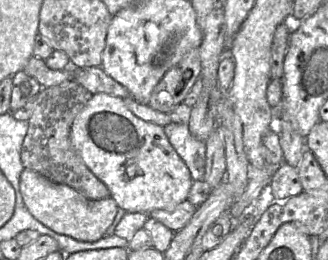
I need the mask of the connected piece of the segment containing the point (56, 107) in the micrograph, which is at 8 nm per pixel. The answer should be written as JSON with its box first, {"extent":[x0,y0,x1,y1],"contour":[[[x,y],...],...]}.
{"extent":[20,78,110,200],"contour":[[[74,78],[59,85],[41,88],[37,95],[37,105],[28,120],[29,127],[20,155],[24,168],[35,171],[54,183],[68,185],[87,199],[101,200],[110,197],[109,189],[85,165],[70,139],[72,123],[92,95]]]}

